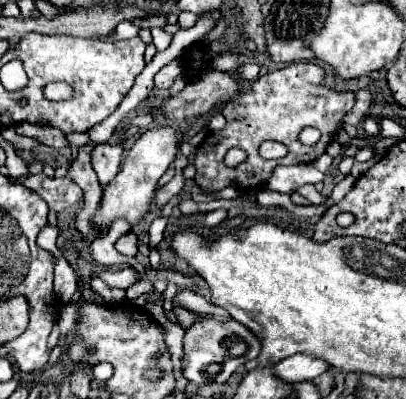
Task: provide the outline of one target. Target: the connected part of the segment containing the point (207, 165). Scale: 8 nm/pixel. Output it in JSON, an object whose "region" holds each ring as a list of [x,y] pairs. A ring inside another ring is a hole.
{"region":[[[298,62],[298,64],[290,64],[282,70],[274,70],[274,72],[260,76],[252,84],[250,92],[246,88],[240,96],[226,102],[222,108],[222,114],[226,118],[226,128],[222,132],[210,132],[206,136],[206,140],[198,146],[196,162],[194,162],[194,166],[196,166],[194,180],[210,192],[218,192],[230,184],[238,184],[242,190],[248,192],[248,190],[262,188],[278,164],[314,162],[334,140],[336,132],[340,130],[340,126],[344,122],[344,116],[356,104],[354,92],[336,92],[336,90],[328,88],[324,84],[324,80],[326,80],[324,68],[310,64],[310,62]],[[304,126],[316,126],[322,134],[318,144],[312,148],[302,146],[298,140],[298,132]],[[264,140],[276,140],[276,142],[286,144],[288,156],[284,156],[280,160],[264,160],[258,154],[258,146]],[[234,146],[244,150],[248,154],[248,158],[242,164],[238,164],[236,168],[228,168],[224,164],[224,156]]]}

